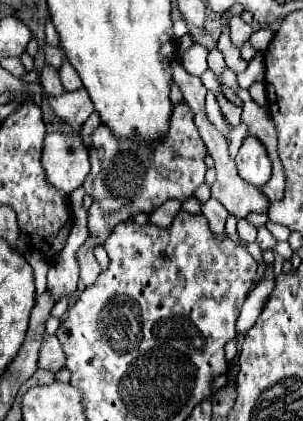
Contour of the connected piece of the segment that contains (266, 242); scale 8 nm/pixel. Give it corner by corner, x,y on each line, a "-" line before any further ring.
259,226
259,228
257,228
257,240
255,240
255,242
259,244
261,250
271,250
271,248
277,244
275,236
267,230
267,226

